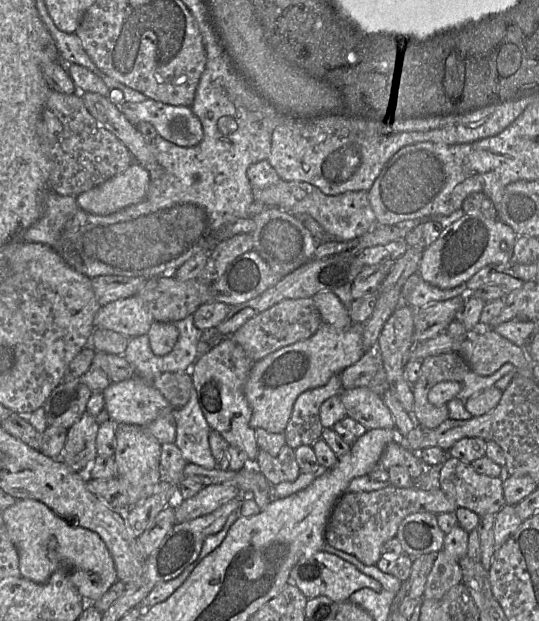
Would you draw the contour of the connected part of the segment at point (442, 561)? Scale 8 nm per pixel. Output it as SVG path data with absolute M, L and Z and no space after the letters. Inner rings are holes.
M442 549L436 554L427 577L423 598L440 599L449 589L461 582L462 572L458 562Z

